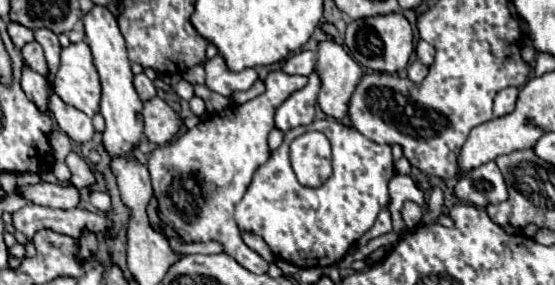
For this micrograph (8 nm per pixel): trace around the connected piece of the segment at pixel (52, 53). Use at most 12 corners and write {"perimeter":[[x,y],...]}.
{"perimeter":[[35,28],[35,40],[45,50],[51,78],[59,68],[61,44],[49,28]]}

